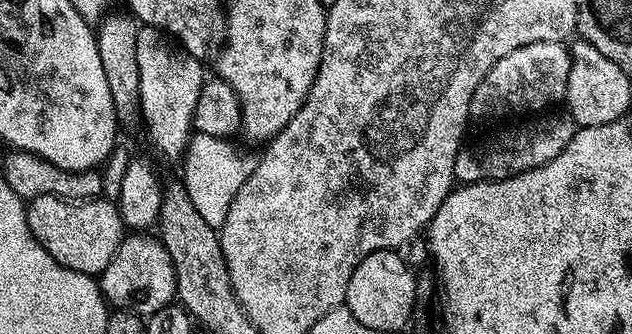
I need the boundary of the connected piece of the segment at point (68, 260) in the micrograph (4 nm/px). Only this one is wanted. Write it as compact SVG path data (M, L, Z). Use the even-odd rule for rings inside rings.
M56 195L29 198L26 218L32 235L64 267L72 271L101 275L116 255L124 236L122 210L113 201L65 201Z

